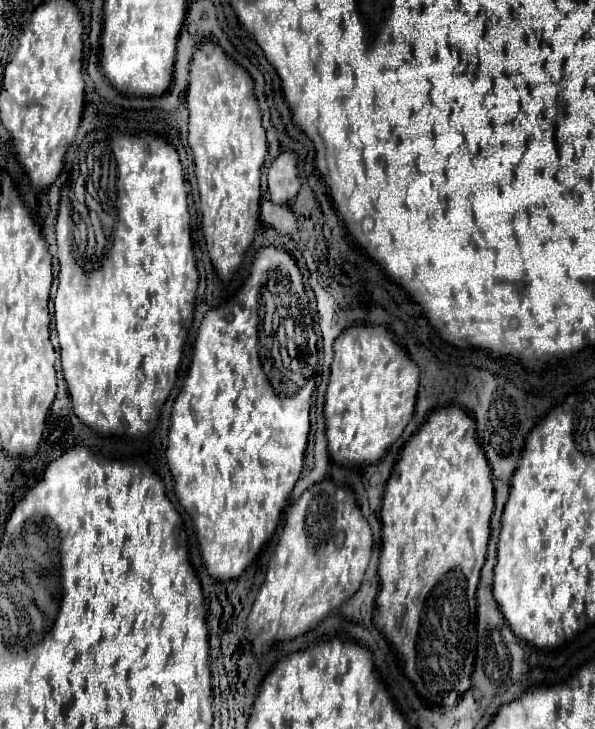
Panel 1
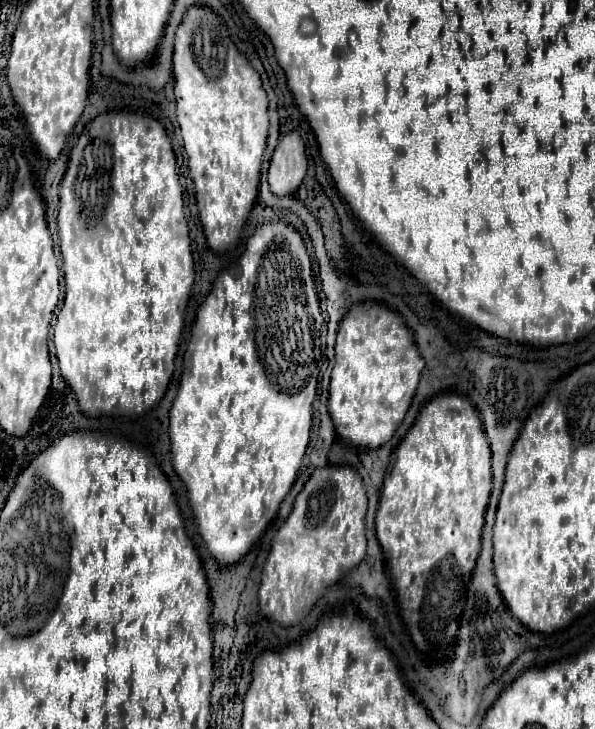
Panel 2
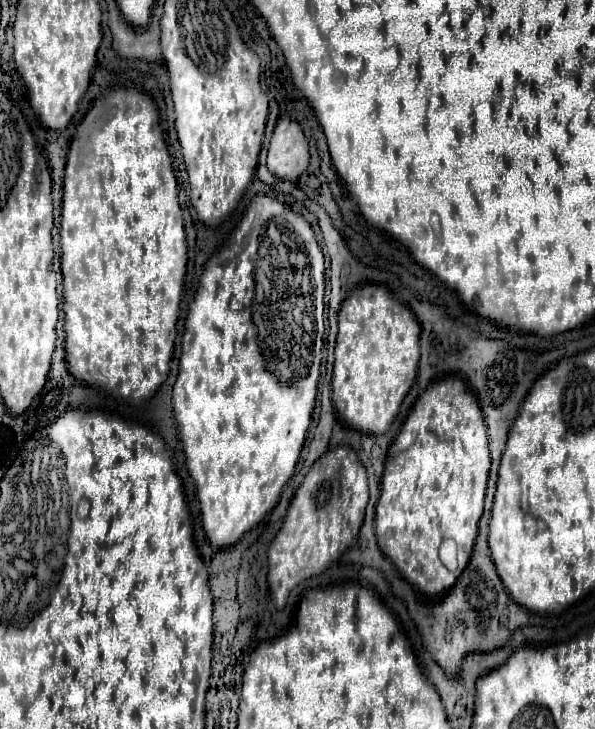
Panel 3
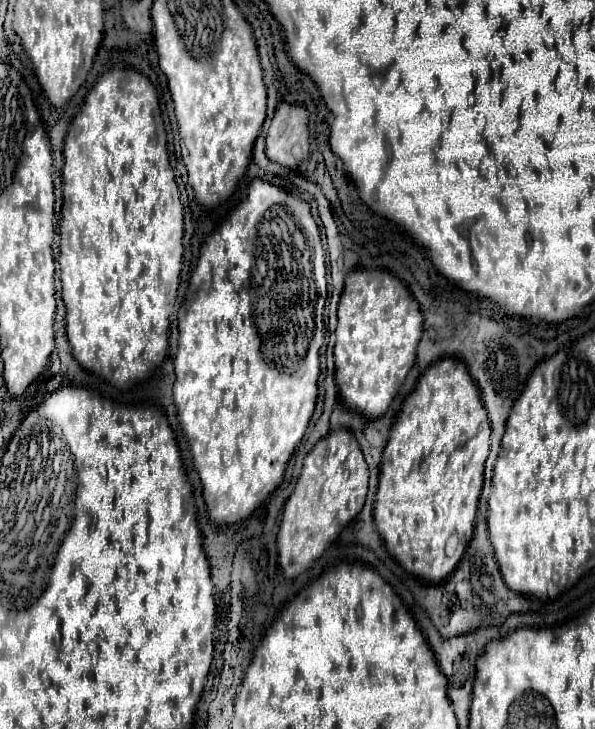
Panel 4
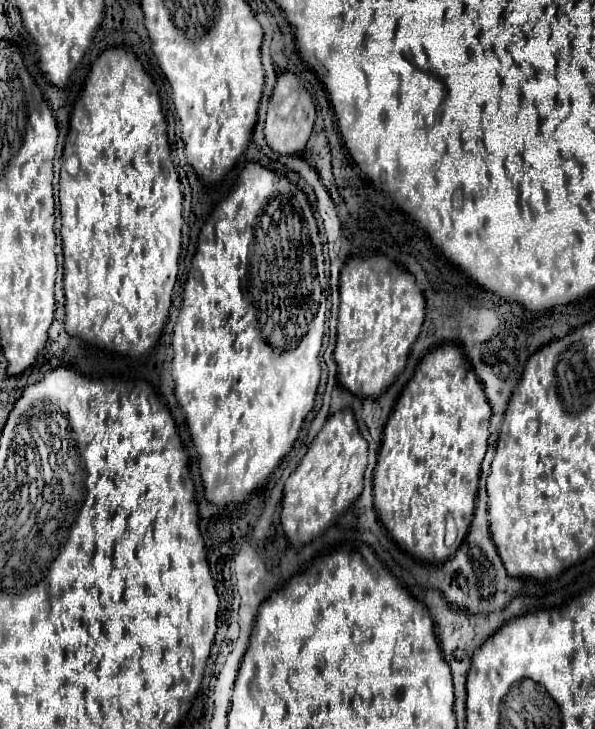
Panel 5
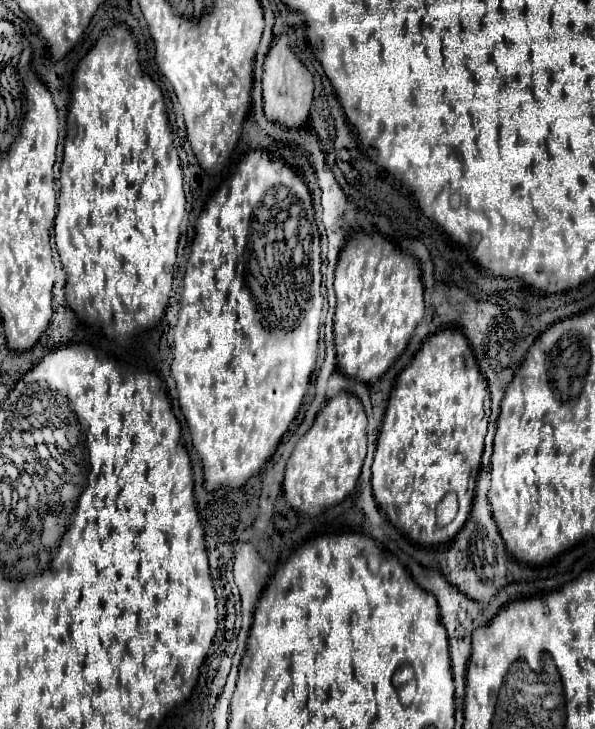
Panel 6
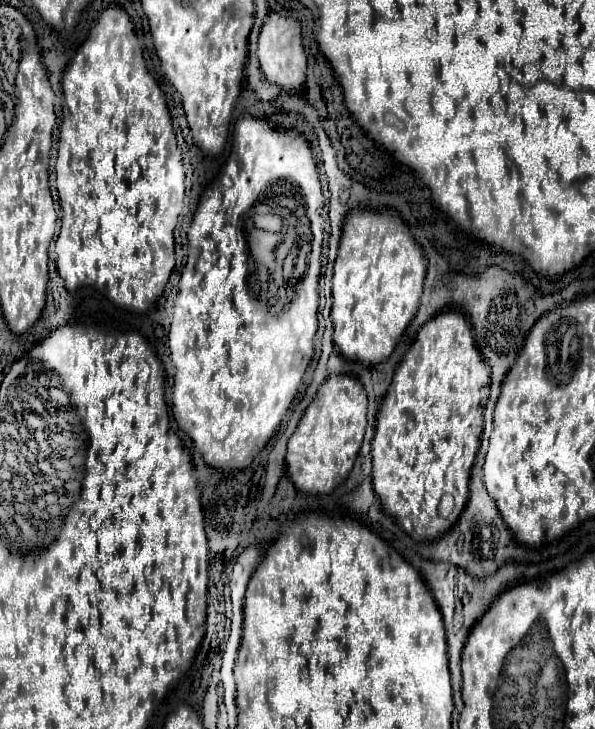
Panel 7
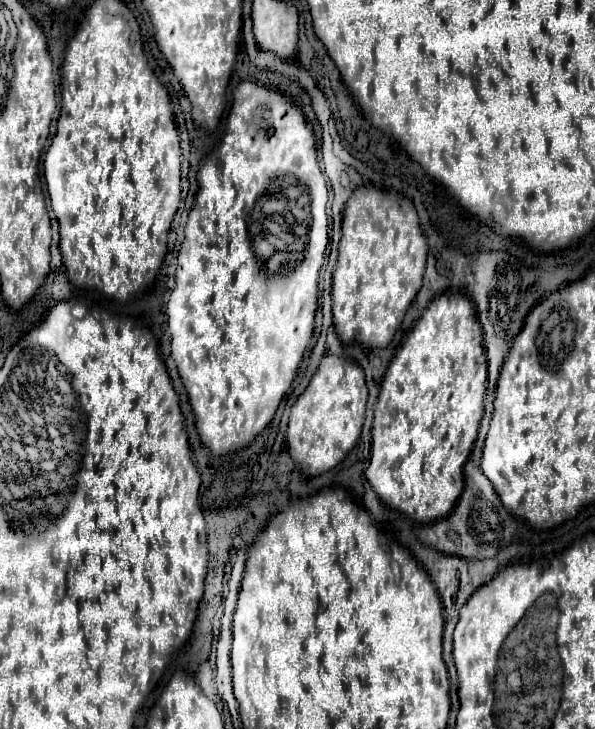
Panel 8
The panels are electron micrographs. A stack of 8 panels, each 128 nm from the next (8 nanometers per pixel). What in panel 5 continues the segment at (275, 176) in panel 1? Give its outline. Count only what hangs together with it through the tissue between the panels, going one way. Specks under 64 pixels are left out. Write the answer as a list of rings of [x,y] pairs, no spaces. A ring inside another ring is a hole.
[[[290,72],[280,74],[274,94],[268,104],[268,116],[264,124],[264,136],[266,144],[276,152],[276,154],[286,154],[286,156],[296,156],[306,148],[306,142],[312,134],[316,118],[316,108],[312,102],[312,96],[304,90],[304,86],[298,82],[298,78]]]

